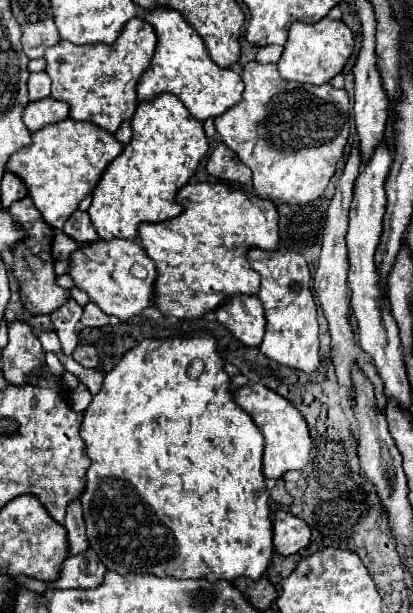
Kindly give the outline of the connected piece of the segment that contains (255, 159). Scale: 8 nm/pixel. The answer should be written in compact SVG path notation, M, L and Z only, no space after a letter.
M247 63L243 67L243 101L231 107L227 113L215 119L217 133L223 143L235 151L241 163L253 171L255 191L273 201L283 201L289 205L309 203L323 195L331 177L337 171L337 163L345 153L349 139L349 95L345 89L335 89L329 83L325 85L303 85L285 81L277 73L277 65Z

